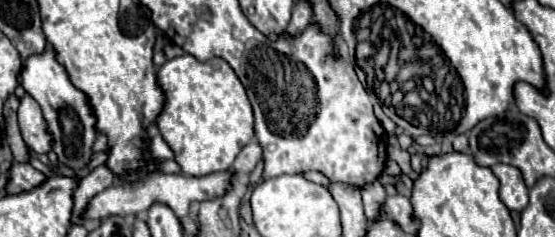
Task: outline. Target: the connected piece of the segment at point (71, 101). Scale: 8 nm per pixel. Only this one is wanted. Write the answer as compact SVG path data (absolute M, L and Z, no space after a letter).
M47 45L41 53L31 55L23 61L21 71L21 85L25 93L29 93L43 109L43 117L49 125L49 131L53 135L53 151L57 153L59 161L65 167L85 167L91 157L91 145L97 137L95 131L95 117L91 115L91 107L87 105L87 97L83 91L79 91L69 75L67 69L57 61L57 53L51 45Z

